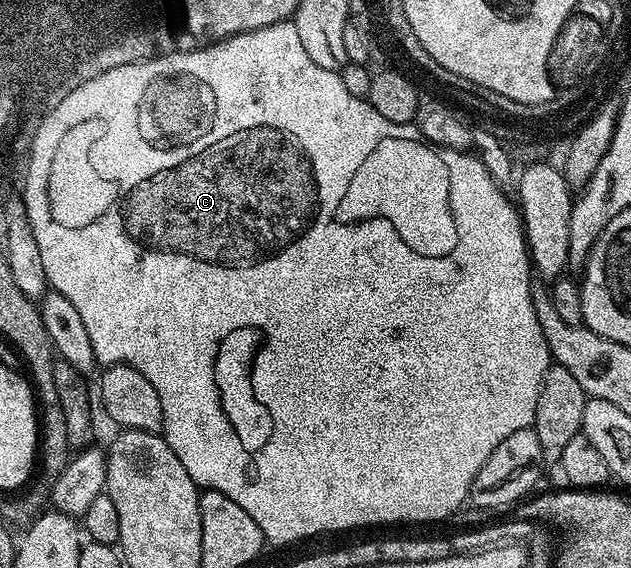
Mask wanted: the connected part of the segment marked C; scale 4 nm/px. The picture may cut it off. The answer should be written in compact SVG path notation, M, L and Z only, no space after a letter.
M288 19L288 20L286 20L286 21L278 21L278 22L277 22L277 23L273 23L273 24L272 24L272 25L270 25L270 26L269 26L269 27L261 27L261 28L260 28L260 29L254 29L254 30L253 30L253 31L249 31L249 32L248 32L248 33L238 33L238 34L237 34L237 35L233 35L233 36L232 36L232 37L228 37L228 38L227 38L227 40L225 40L225 41L217 41L217 42L215 42L215 44L213 44L213 45L204 45L204 46L203 46L203 48L202 48L202 49L192 49L192 48L190 48L190 47L187 47L187 48L184 48L184 49L185 49L185 51L184 51L184 53L167 53L167 54L165 54L165 55L164 55L164 57L162 57L162 55L156 55L156 56L153 56L153 57L151 57L151 58L149 58L149 59L148 59L148 60L147 60L147 61L139 61L139 62L133 62L133 63L129 63L129 64L128 64L128 65L127 65L127 66L119 66L119 67L113 67L113 69L112 69L112 70L109 70L109 71L105 71L105 73L104 73L104 74L101 74L101 75L97 75L97 77L96 77L96 78L95 78L95 79L90 79L90 81L89 81L89 82L85 82L85 83L81 83L81 85L80 85L80 86L78 86L78 87L77 87L77 88L76 88L76 89L75 89L75 90L73 90L73 91L72 91L72 93L71 93L71 94L69 94L69 95L66 95L66 97L65 97L65 99L63 99L63 100L62 100L62 101L61 101L61 103L59 103L59 104L58 104L58 105L57 105L57 107L54 107L54 109L53 109L53 110L51 110L51 111L49 111L49 113L48 113L48 115L47 115L47 117L46 117L46 118L44 118L44 120L43 120L43 123L42 123L42 128L41 128L41 131L40 131L40 132L39 132L39 133L38 133L38 134L36 134L36 136L35 136L35 143L34 143L34 148L33 148L33 155L31 155L31 156L29 156L29 157L28 157L28 163L30 163L30 165L31 165L31 167L30 167L30 170L29 170L29 177L28 177L28 179L27 179L27 182L28 182L28 183L29 183L29 195L28 195L28 196L27 196L27 197L26 197L26 207L27 207L27 218L28 218L28 219L29 219L29 223L30 223L30 224L31 224L31 226L32 226L32 227L33 227L33 239L37 239L37 247L41 247L41 253L45 253L45 255L47 255L47 265L63 265L63 289L95 289L95 299L93 299L93 301L89 301L89 303L85 303L85 305L79 305L79 297L70 297L70 299L69 299L69 303L73 303L73 307L77 307L77 312L79 312L79 314L81 314L81 319L82 319L82 320L83 320L83 322L85 322L85 331L89 331L89 340L90 340L90 342L92 342L92 343L93 343L93 351L94 351L94 352L95 352L95 359L96 359L96 362L98 362L98 364L99 364L99 365L100 365L100 366L103 366L103 367L106 367L106 366L108 366L108 365L128 365L128 366L129 366L129 367L133 367L133 368L134 368L134 369L136 369L136 370L137 370L137 371L141 371L141 375L145 375L145 379L149 379L149 383L153 383L153 391L157 391L157 399L161 399L161 411L162 411L162 412L163 412L163 428L162 428L162 430L161 430L161 436L163 436L163 438L165 438L165 439L166 439L166 440L167 440L167 442L168 442L168 443L169 443L169 447L170 447L170 448L171 448L171 450L172 450L172 451L173 451L173 455L177 455L177 459L181 459L181 467L185 467L185 471L186 471L186 472L187 472L187 474L188 474L188 475L189 475L189 479L193 479L193 483L194 483L194 484L195 484L195 485L197 485L197 486L199 486L199 488L200 488L200 490L205 490L205 489L212 489L212 490L213 490L213 491L221 491L221 495L229 495L229 499L233 499L233 503L237 503L237 507L241 507L241 508L242 508L242 509L243 509L243 510L244 510L244 511L246 511L246 512L247 512L247 514L249 514L249 515L250 515L250 517L252 517L252 519L253 519L253 523L257 523L257 527L261 527L261 531L262 531L262 532L263 532L263 539L264 539L264 542L267 542L267 543L270 543L270 544L271 544L271 541L272 541L272 543L273 543L273 544L275 544L275 545L291 545L291 544L293 544L293 543L294 543L294 541L303 541L303 540L305 540L305 539L306 539L306 537L315 537L315 536L317 536L317 535L318 535L318 533L335 533L335 532L337 532L337 531L338 531L338 529L355 529L355 528L357 528L357 527L358 527L358 525L391 525L391 524L393 524L393 523L394 523L394 521L443 521L443 520L445 520L445 519L446 519L446 517L447 517L447 516L449 516L449 515L450 515L450 513L455 513L455 512L457 512L457 511L458 511L458 509L459 509L459 508L461 508L461 507L462 507L462 505L463 505L463 501L464 501L464 505L465 505L465 502L466 502L466 501L467 501L467 500L468 500L468 497L469 497L469 494L470 494L470 492L471 492L471 484L472 484L472 483L473 483L473 479L477 479L477 471L481 471L481 467L485 467L485 459L489 459L489 455L493 455L493 450L494 450L494 449L495 449L495 448L497 448L497 443L501 443L501 439L509 439L509 435L513 435L513 431L521 431L521 430L522 430L522 429L529 429L529 428L532 428L532 426L534 426L534 423L535 423L535 416L536 416L536 415L537 415L537 399L538 399L538 398L539 398L539 392L540 392L540 391L541 391L541 387L542 387L542 386L543 386L543 380L544 380L544 379L545 379L545 375L546 375L546 374L547 374L547 370L548 370L548 369L550 369L550 368L551 368L551 366L552 366L552 364L553 364L553 360L552 360L552 357L551 357L551 353L550 353L550 349L549 349L549 347L548 347L548 346L547 346L547 343L546 343L546 341L545 341L545 335L543 335L543 334L542 334L542 329L541 329L541 326L540 326L540 324L539 324L539 323L537 323L537 316L536 316L536 312L535 312L535 311L534 311L534 307L533 307L533 299L531 299L531 298L530 298L530 289L531 289L531 285L532 285L532 282L533 282L533 266L532 266L532 263L531 263L531 254L530 254L530 252L529 252L529 250L528 250L528 247L527 247L527 239L526 239L526 237L524 237L524 236L523 236L523 219L522 219L522 217L520 217L520 216L519 216L519 211L518 211L518 208L517 208L517 205L516 205L516 202L515 202L515 201L514 201L514 200L512 200L512 198L511 198L511 201L510 201L510 199L509 199L509 198L507 198L507 197L506 197L506 195L507 195L507 193L506 193L506 192L505 192L505 189L504 189L504 188L503 188L503 187L502 187L502 186L500 186L500 185L499 185L499 184L497 184L497 182L495 182L495 181L494 181L494 180L493 180L493 179L492 179L492 177L491 177L491 175L490 175L490 173L489 173L489 171L488 171L488 170L487 170L487 169L486 169L486 168L485 168L485 167L484 167L484 165L483 165L483 164L482 164L482 162L481 162L481 161L480 161L480 158L479 158L479 157L478 157L478 156L475 156L475 155L472 155L472 154L471 154L471 153L470 153L470 152L467 152L467 151L460 151L460 150L457 150L457 149L441 149L441 148L439 148L439 146L437 146L437 145L433 145L433 144L430 144L430 143L429 143L429 231L413 231L413 233L427 233L427 235L431 235L431 237L445 237L445 239L423 239L423 237L413 237L413 241L397 241L397 217L383 217L383 243L367 243L367 153L375 153L375 151L381 151L381 153L383 153L383 151L389 151L389 153L391 153L391 143L418 143L418 142L419 142L419 140L420 140L420 138L419 138L419 137L418 137L418 136L415 136L415 135L401 135L401 129L400 129L400 126L398 126L398 125L394 125L394 123L393 123L393 122L392 122L392 121L390 121L390 120L389 120L389 119L385 119L385 115L381 115L381 111L377 111L377 110L376 110L376 109L375 109L375 108L373 108L373 106L372 106L372 105L371 105L371 103L370 103L370 101L368 101L368 100L367 100L367 98L366 98L366 97L358 97L358 96L357 96L357 95L353 95L353 94L352 94L352 92L350 92L350 91L349 91L349 90L348 90L348 88L346 88L346 87L345 87L345 83L344 83L344 82L343 82L343 79L342 79L342 76L340 76L340 74L339 74L339 73L338 73L338 72L336 72L336 70L333 70L333 69L326 69L326 68L325 68L325 67L317 67L317 63L313 63L313 59L309 59L309 54L308 54L308 53L306 53L306 51L305 51L305 47L301 47L301 35L297 35L297 27L296 27L296 26L295 26L295 22L294 22L294 20L291 20L291 19Z

